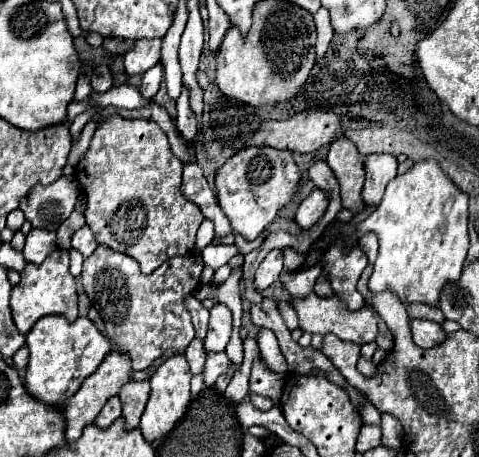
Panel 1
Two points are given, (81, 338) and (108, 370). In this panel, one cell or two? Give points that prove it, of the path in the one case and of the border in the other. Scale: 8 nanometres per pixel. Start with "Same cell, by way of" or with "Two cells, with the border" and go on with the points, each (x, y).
Two cells, with the border (64, 403), (67, 399), (75, 396), (75, 393), (79, 391), (87, 377), (96, 372), (97, 367), (101, 365), (104, 358), (112, 352), (113, 345)

